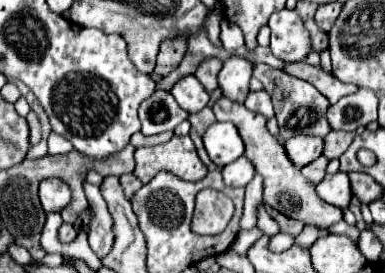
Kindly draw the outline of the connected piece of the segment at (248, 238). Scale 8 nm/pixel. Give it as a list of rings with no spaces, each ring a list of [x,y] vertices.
[[[257,226],[251,228],[251,230],[241,230],[239,236],[235,238],[235,242],[231,244],[231,250],[235,250],[235,252],[241,254],[241,256],[245,256],[247,250],[249,250],[249,246],[251,246],[255,240],[259,240],[261,236],[263,236],[263,232],[261,232]]]

